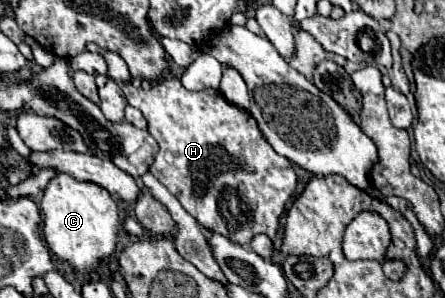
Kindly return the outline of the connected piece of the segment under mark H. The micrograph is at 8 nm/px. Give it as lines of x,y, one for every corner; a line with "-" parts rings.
168,75
152,83
152,89
142,89
130,81
122,85
128,103
140,109
148,121
148,133
158,141
158,153
150,165
150,173
166,185
166,189
186,207
186,211
206,229
218,231
240,245
248,245
258,233
274,239
280,215
296,189
296,173
290,161
278,155
264,139
256,119
246,111
226,101
218,89
188,91
178,77

